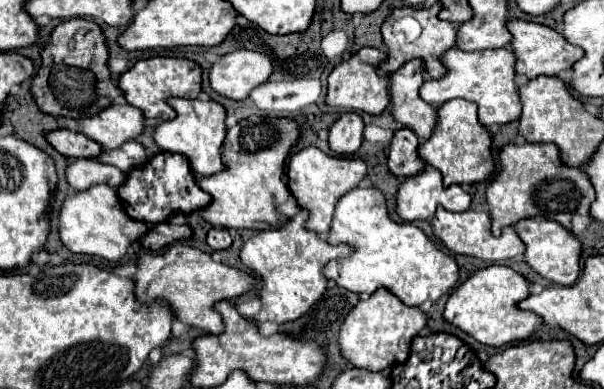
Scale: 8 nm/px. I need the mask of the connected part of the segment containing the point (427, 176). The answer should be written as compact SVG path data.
M427 165L423 173L407 177L397 191L397 213L405 221L431 219L437 207L449 211L467 211L471 195L461 185L443 185L439 169Z

